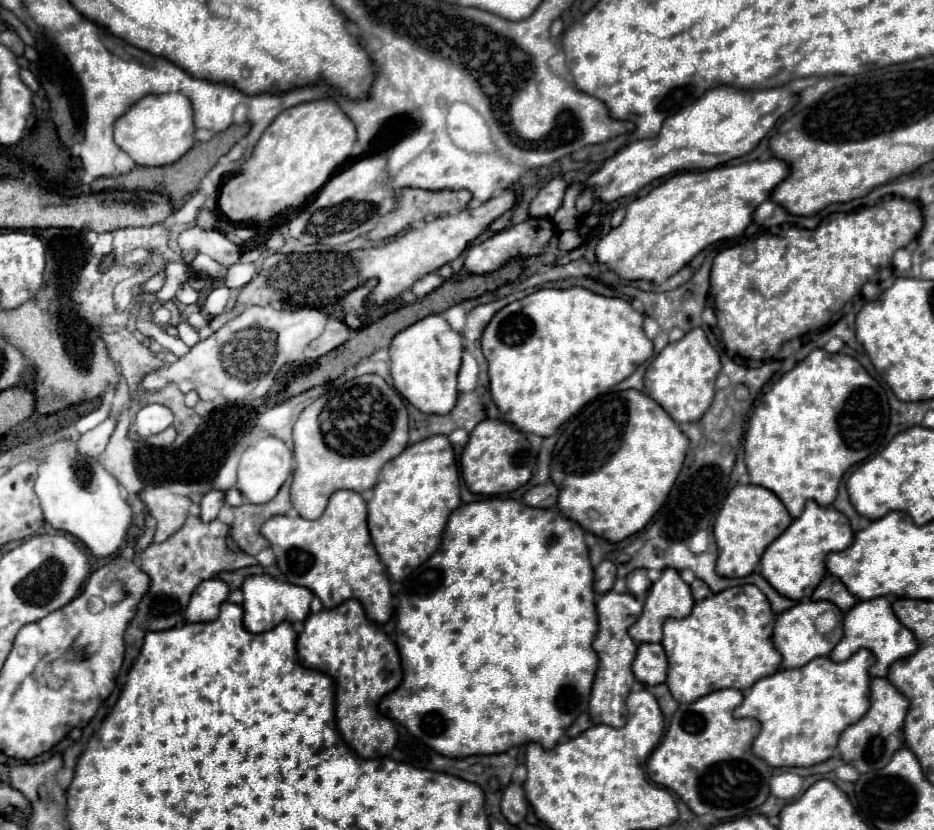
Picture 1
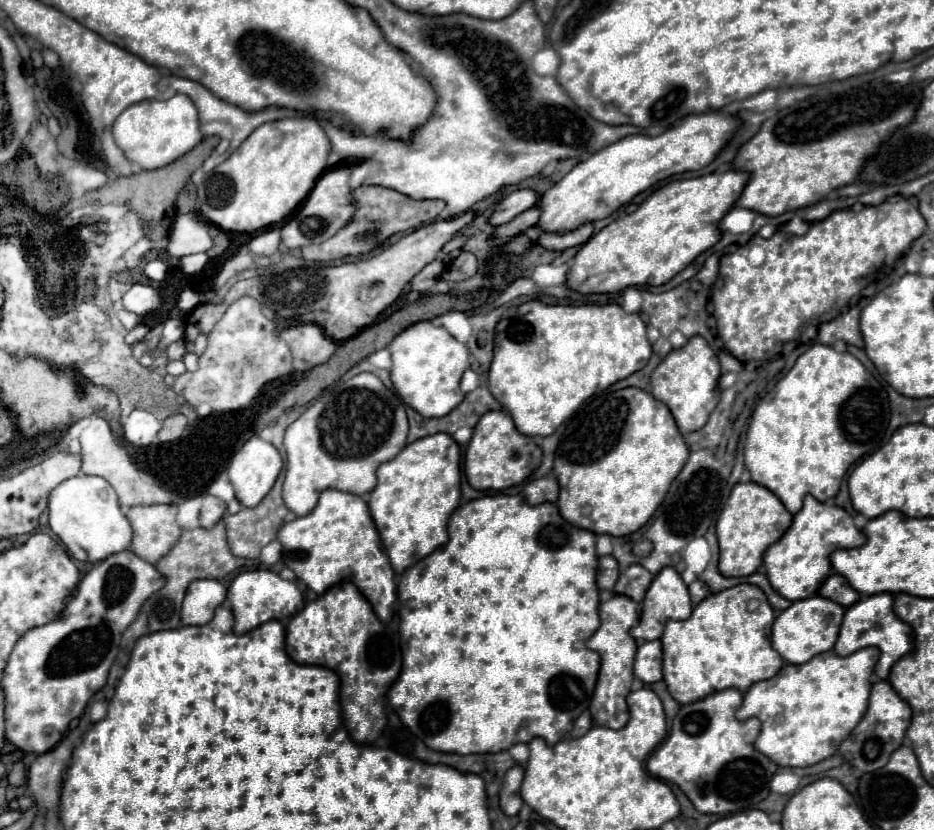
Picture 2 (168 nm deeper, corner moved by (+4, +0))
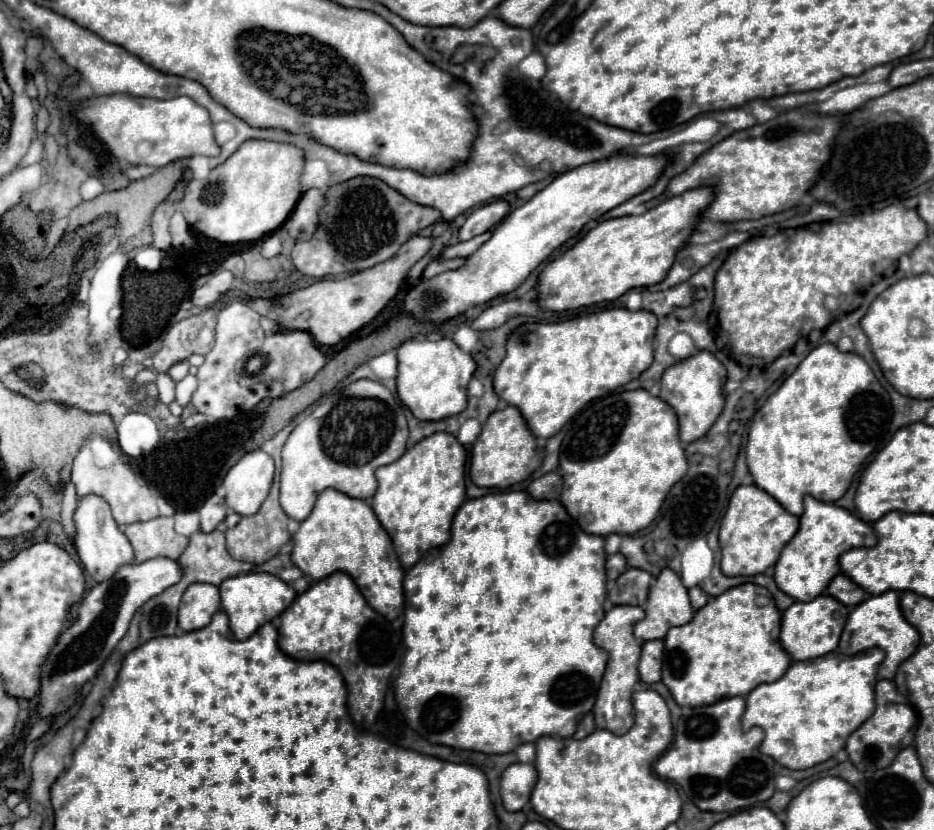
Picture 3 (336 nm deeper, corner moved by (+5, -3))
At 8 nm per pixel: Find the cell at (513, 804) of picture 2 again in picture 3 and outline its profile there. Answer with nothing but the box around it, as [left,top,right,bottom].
[500,763,538,811]

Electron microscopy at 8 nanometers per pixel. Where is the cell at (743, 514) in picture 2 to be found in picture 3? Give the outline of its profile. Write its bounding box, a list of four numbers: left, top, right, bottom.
[720,485,798,575]

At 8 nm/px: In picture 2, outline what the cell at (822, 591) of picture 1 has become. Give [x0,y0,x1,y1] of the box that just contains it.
[819,574,859,608]

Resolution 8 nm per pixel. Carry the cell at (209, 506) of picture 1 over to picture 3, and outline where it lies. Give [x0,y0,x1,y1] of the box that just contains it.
[200,495,228,533]

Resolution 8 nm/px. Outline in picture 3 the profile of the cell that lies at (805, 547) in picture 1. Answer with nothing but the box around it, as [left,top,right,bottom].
[774,497,878,601]

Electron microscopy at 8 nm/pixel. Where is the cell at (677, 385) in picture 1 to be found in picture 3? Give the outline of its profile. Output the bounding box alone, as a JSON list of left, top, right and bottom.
[660,351,726,443]

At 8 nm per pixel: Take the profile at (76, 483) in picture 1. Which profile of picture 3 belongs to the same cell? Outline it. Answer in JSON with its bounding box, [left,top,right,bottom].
[74,497,134,583]

